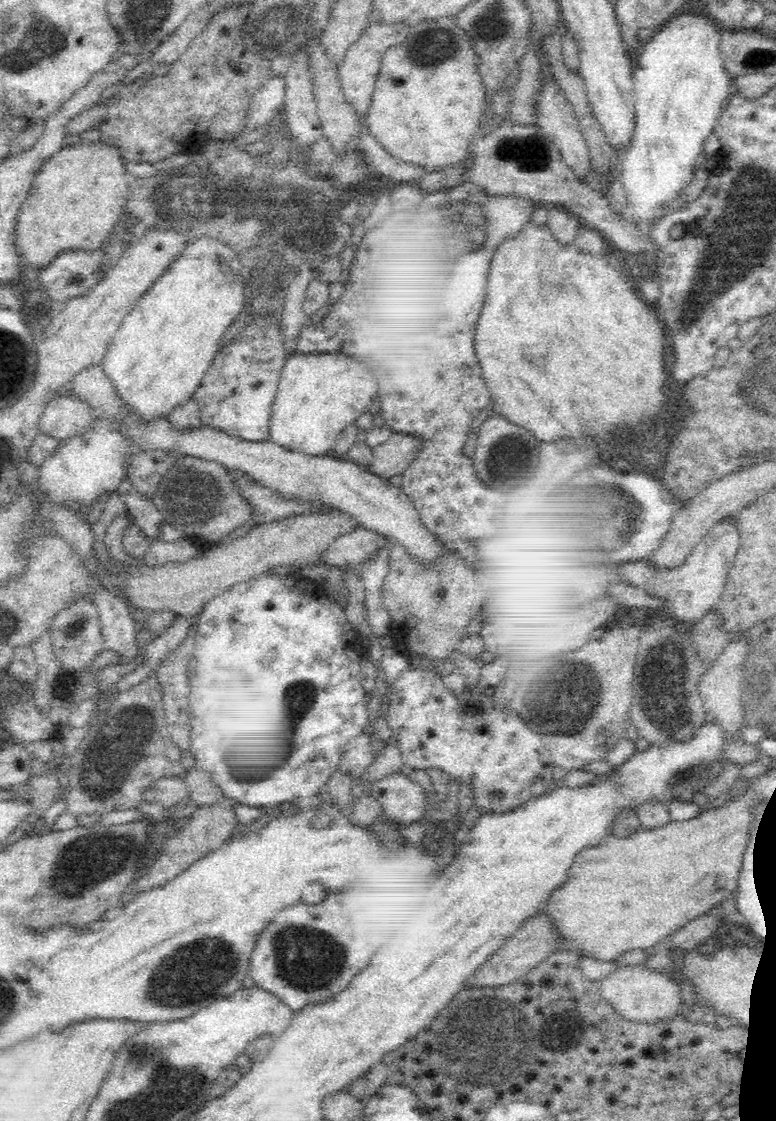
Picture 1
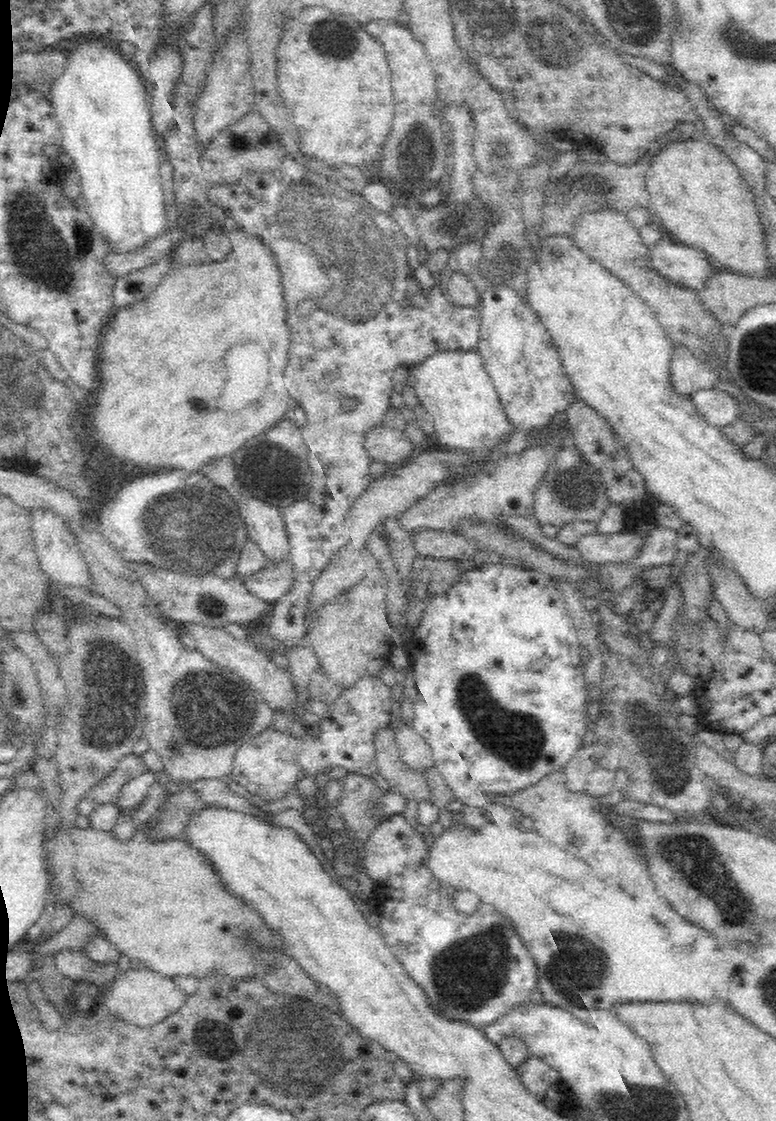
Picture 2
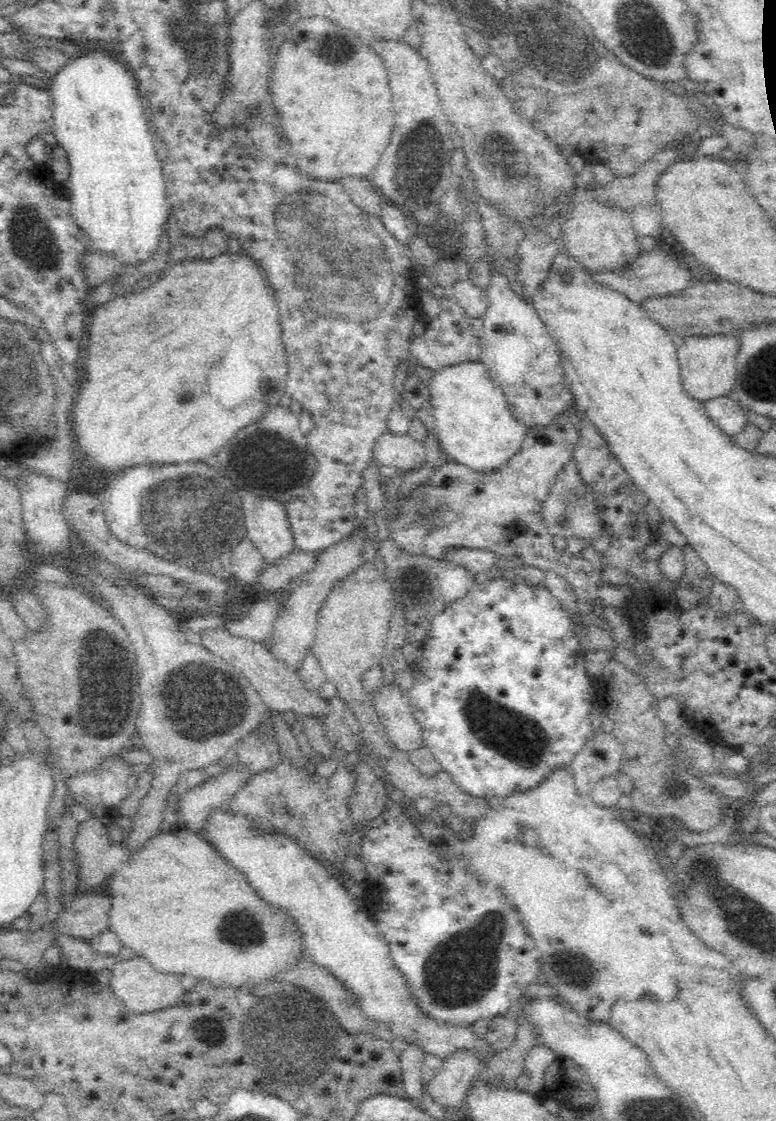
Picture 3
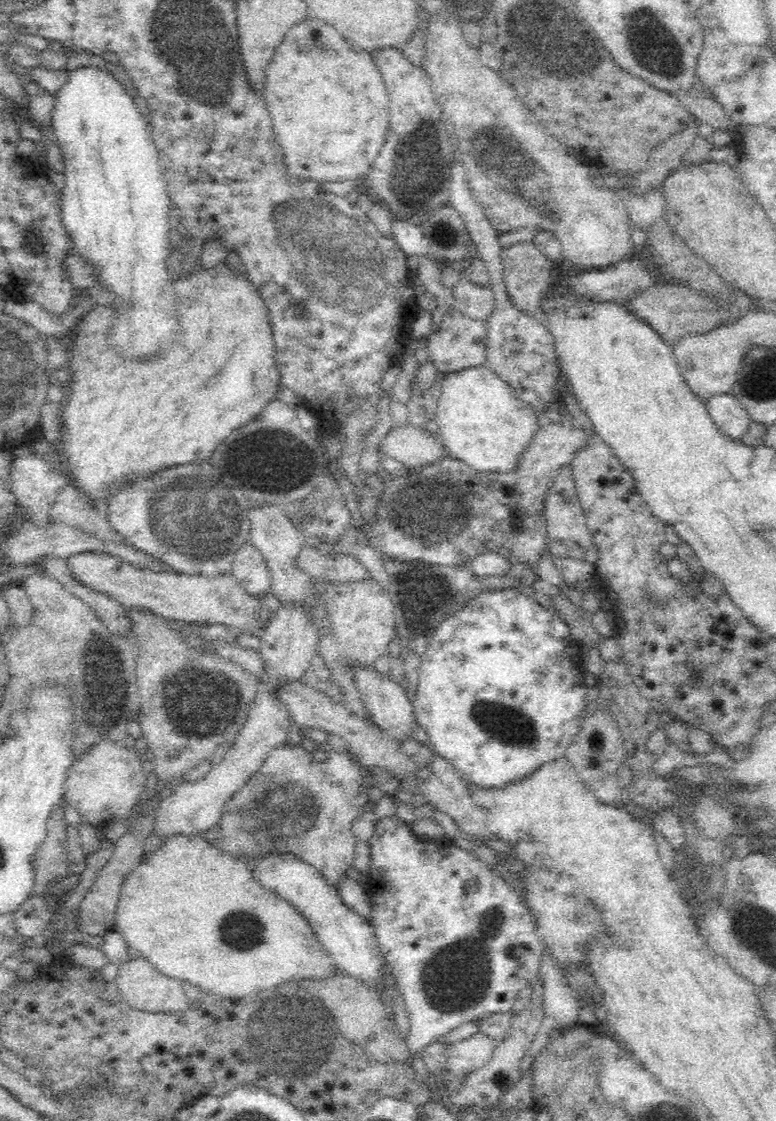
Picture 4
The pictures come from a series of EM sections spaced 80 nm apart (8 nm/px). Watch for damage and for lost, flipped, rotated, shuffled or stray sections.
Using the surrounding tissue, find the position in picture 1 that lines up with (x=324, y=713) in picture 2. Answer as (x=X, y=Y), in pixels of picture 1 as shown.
(x=455, y=703)

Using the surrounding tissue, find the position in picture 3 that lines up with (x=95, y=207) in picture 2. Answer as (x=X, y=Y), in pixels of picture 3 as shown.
(x=91, y=197)

